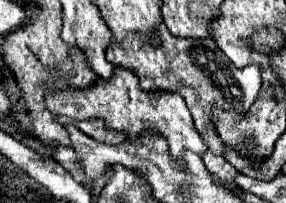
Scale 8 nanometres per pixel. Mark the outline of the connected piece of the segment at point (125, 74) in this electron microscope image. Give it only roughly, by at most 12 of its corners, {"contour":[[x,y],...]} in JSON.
{"contour":[[115,66],[91,86],[49,88],[45,104],[73,120],[99,116],[137,140],[167,138],[171,156],[207,144],[175,92],[147,92]]}

